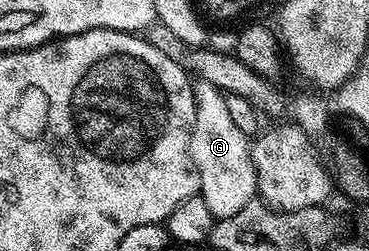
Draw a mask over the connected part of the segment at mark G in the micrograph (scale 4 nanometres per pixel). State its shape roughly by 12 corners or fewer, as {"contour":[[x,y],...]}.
{"contour":[[224,96],[197,97],[189,154],[214,219],[258,196]]}

